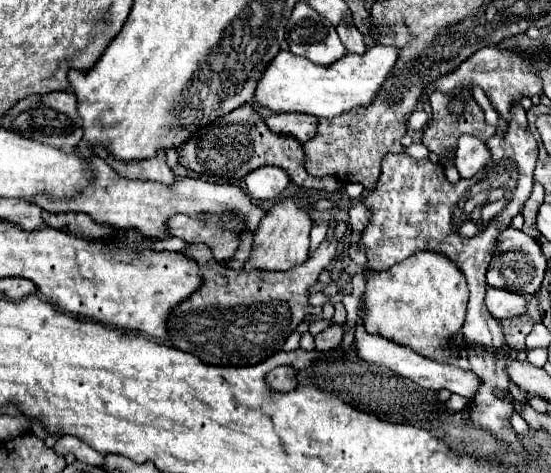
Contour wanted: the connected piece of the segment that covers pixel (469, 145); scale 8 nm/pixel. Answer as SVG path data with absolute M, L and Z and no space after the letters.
M463 135L459 139L457 151L455 151L455 167L463 179L473 177L481 167L485 167L491 161L491 153L479 137Z

